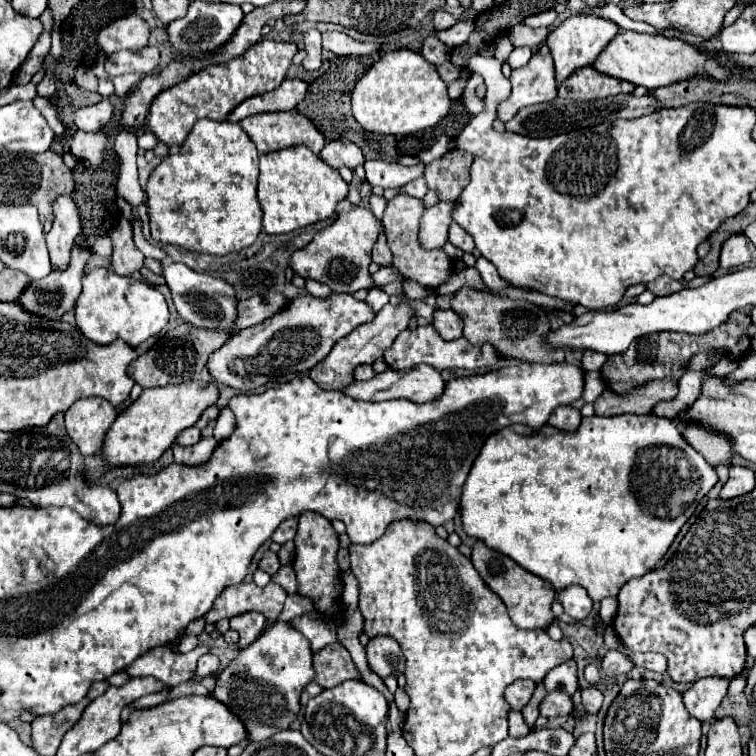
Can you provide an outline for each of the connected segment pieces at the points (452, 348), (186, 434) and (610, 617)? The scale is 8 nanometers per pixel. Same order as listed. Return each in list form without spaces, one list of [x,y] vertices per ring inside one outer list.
[[[432,324],[426,326],[418,326],[414,330],[404,330],[402,334],[398,334],[398,338],[394,340],[394,344],[388,348],[388,352],[384,352],[384,362],[392,368],[392,370],[410,370],[418,364],[430,364],[436,370],[444,370],[444,368],[492,368],[502,360],[500,352],[492,346],[492,344],[482,344],[482,346],[472,346],[464,336],[458,340],[442,340],[438,336],[438,332],[432,328]]]
[[[192,426],[192,428],[186,428],[178,438],[176,438],[176,442],[178,444],[182,444],[182,446],[188,446],[188,444],[196,444],[200,440],[200,430],[196,428],[196,426]]]
[[[608,598],[604,602],[600,602],[600,618],[604,624],[612,624],[614,622],[614,616],[616,616],[616,610],[618,610],[618,600],[616,598]]]

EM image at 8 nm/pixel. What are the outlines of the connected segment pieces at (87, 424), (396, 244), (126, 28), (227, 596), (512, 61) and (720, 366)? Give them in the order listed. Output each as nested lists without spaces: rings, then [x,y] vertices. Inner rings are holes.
[[[82,398],[66,410],[66,432],[84,456],[94,456],[110,424],[116,420],[116,408],[108,400]]]
[[[398,194],[396,198],[392,198],[388,202],[382,224],[386,228],[388,248],[392,252],[392,266],[408,280],[416,280],[426,288],[438,288],[452,274],[452,260],[444,254],[444,250],[424,252],[424,248],[420,248],[420,244],[418,244],[418,224],[420,224],[422,210],[424,210],[422,200],[416,200],[414,196]]]
[[[130,14],[106,24],[96,42],[106,54],[112,54],[116,50],[142,50],[148,44],[148,36],[148,24],[138,14]]]
[[[244,582],[236,586],[228,586],[220,592],[220,596],[216,598],[212,610],[204,616],[204,620],[208,624],[214,624],[222,618],[232,618],[256,610],[262,612],[270,622],[274,622],[284,608],[286,596],[288,594],[284,592],[284,588],[274,582],[270,582],[264,588],[256,584],[244,584]]]
[[[516,48],[512,50],[512,54],[508,56],[508,64],[510,68],[520,68],[528,62],[528,56],[530,56],[530,50],[528,48]]]
[[[724,356],[724,358],[720,358],[714,366],[706,368],[704,374],[706,374],[706,376],[728,376],[728,374],[734,372],[734,370],[736,370],[736,362],[734,362],[734,360],[728,360],[728,356]]]

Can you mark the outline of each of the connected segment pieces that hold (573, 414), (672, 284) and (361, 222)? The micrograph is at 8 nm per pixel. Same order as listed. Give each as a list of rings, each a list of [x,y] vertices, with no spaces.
[[[558,406],[556,412],[552,412],[548,424],[554,428],[560,428],[564,432],[574,432],[578,428],[580,420],[582,420],[580,410],[572,408],[572,406]]]
[[[662,276],[662,278],[656,278],[654,282],[646,284],[646,290],[650,290],[654,296],[672,294],[672,292],[678,292],[678,290],[682,290],[682,288],[684,288],[684,286],[682,286],[680,282],[676,282],[676,280],[668,280],[666,276]]]
[[[354,206],[350,212],[338,214],[334,224],[320,230],[312,242],[290,256],[290,268],[294,274],[310,280],[318,280],[332,288],[332,292],[352,294],[360,288],[372,288],[370,282],[370,252],[380,234],[380,222],[372,216],[370,210]]]

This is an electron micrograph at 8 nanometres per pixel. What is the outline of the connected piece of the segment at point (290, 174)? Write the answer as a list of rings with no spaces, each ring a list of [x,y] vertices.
[[[292,146],[260,156],[258,200],[264,212],[262,226],[268,234],[284,234],[334,216],[336,204],[348,194],[348,184],[310,148]]]

